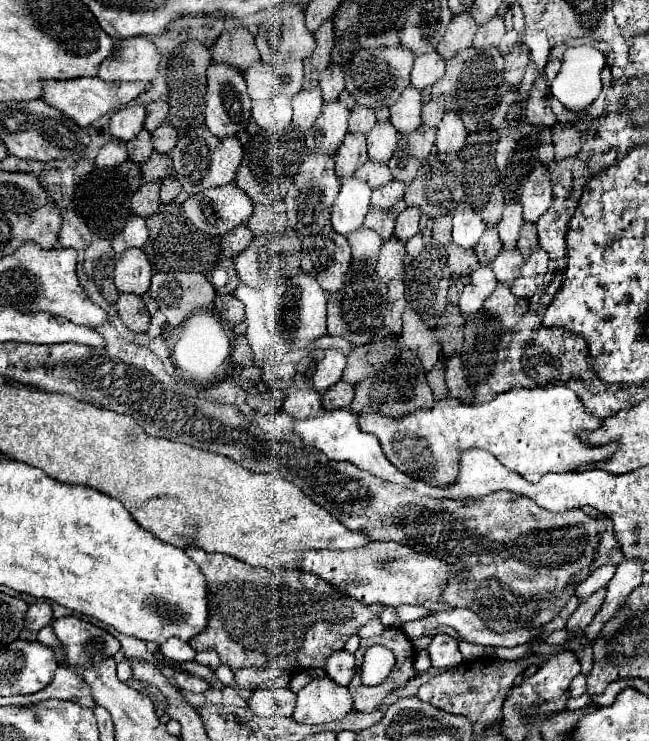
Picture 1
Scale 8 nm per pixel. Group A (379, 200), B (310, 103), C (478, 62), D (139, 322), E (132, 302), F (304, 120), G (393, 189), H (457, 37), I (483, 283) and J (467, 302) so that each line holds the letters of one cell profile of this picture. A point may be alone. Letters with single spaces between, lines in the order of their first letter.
A G
B F
C
D E
H
I J

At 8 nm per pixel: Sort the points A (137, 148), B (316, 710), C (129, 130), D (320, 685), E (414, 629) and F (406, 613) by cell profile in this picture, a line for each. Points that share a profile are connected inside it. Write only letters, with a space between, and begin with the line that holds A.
A
B D
C
E
F

